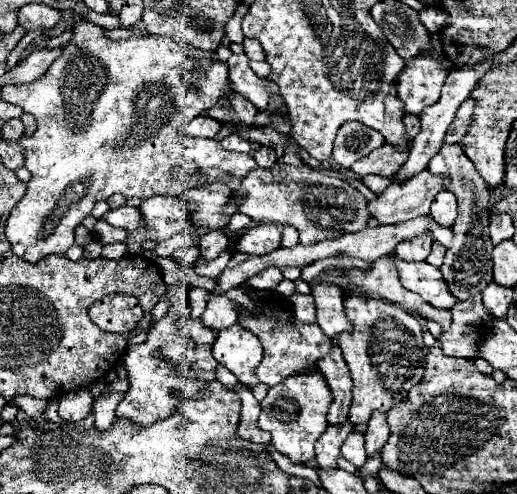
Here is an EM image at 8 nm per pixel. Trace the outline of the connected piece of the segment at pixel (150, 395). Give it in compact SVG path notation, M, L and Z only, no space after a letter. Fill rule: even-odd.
M184 281L174 283L166 293L170 301L168 313L150 327L148 339L144 343L128 347L122 361L128 369L130 389L126 391L124 399L116 409L118 417L128 417L138 425L152 425L154 421L168 417L168 413L172 413L172 409L180 401L184 401L184 397L194 395L198 389L202 389L208 381L216 377L218 361L212 357L210 345L208 345L208 355L198 355L200 345L188 337L180 337L176 329L176 321L190 315L188 291L190 291L190 285L186 285ZM154 349L160 349L162 355L154 357L152 355Z

